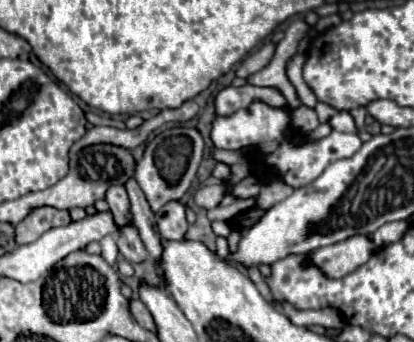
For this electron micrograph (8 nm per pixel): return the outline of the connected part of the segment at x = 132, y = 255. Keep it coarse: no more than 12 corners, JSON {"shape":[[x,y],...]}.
{"shape":[[134,226],[118,232],[118,250],[130,262],[144,262],[148,252]]}

